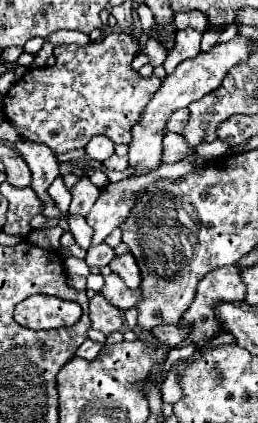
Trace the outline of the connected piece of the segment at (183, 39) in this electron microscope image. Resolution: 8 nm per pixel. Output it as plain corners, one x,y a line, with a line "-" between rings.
181,29
175,33
175,45
173,49
167,53
167,59
163,63
163,69
167,73
173,73
175,67
189,59
189,57
195,57
201,49
199,49
199,41
201,41
201,33
195,31
195,29

